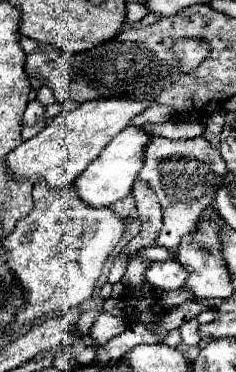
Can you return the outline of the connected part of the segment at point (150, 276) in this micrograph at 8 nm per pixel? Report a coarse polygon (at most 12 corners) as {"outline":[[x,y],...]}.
{"outline":[[178,259],[154,261],[146,281],[162,291],[180,289],[186,269]]}

